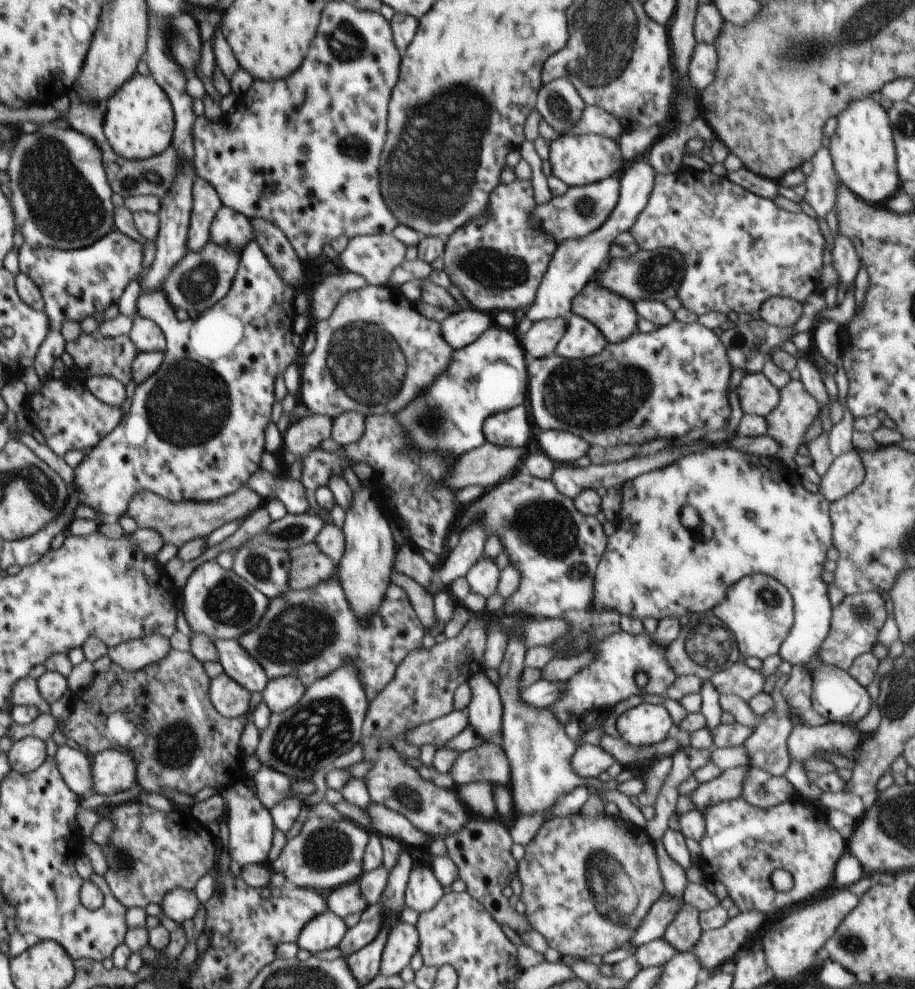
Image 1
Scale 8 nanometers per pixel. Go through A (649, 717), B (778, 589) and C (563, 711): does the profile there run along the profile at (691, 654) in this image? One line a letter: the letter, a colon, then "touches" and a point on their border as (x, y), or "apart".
A: apart
B: touches (727, 629)
C: touches (668, 663)

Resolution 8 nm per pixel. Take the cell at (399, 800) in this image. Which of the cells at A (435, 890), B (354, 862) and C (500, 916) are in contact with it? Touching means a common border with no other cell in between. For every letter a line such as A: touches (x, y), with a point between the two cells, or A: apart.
A: apart
B: apart
C: touches (456, 832)

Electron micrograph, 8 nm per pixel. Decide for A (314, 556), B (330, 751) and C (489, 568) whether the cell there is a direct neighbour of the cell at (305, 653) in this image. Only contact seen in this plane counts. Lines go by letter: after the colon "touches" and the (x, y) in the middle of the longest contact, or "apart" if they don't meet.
A: touches (314, 586)
B: touches (358, 672)
C: apart

